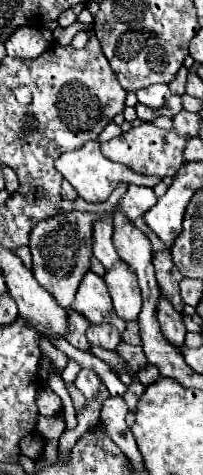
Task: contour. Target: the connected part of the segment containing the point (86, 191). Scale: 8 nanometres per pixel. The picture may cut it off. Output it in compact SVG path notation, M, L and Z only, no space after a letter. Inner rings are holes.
M88 142L84 144L82 148L74 150L74 152L64 152L58 160L56 160L56 168L58 172L76 188L78 196L86 202L106 202L108 196L114 192L114 188L120 184L120 182L126 182L126 184L144 184L144 186L156 186L160 182L160 178L156 176L142 176L142 174L136 174L132 172L128 166L124 164L118 164L118 162L112 162L108 158L102 156L100 152L100 144L98 142Z

